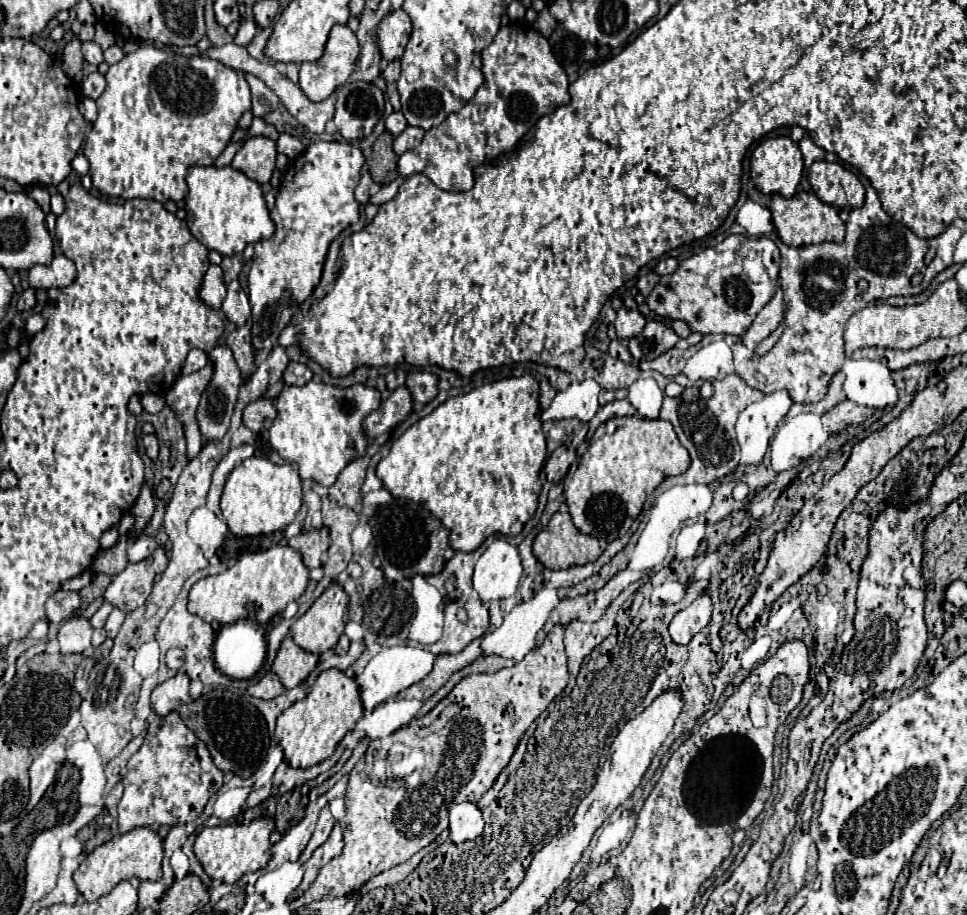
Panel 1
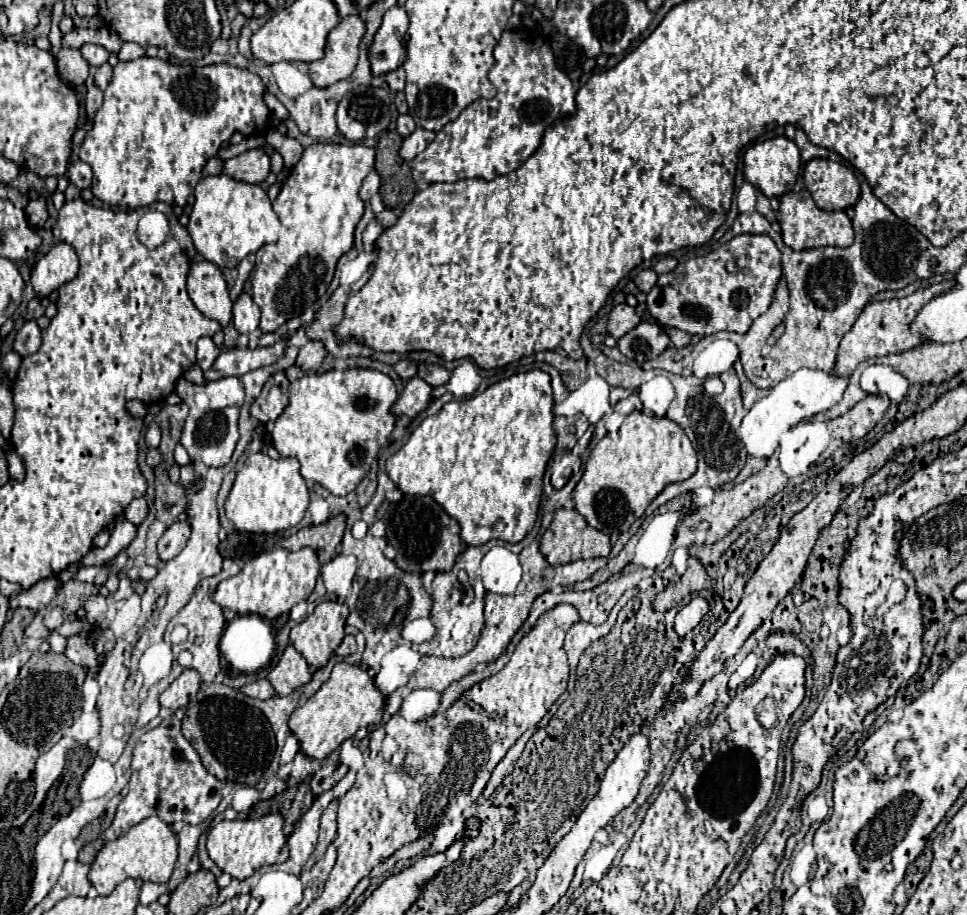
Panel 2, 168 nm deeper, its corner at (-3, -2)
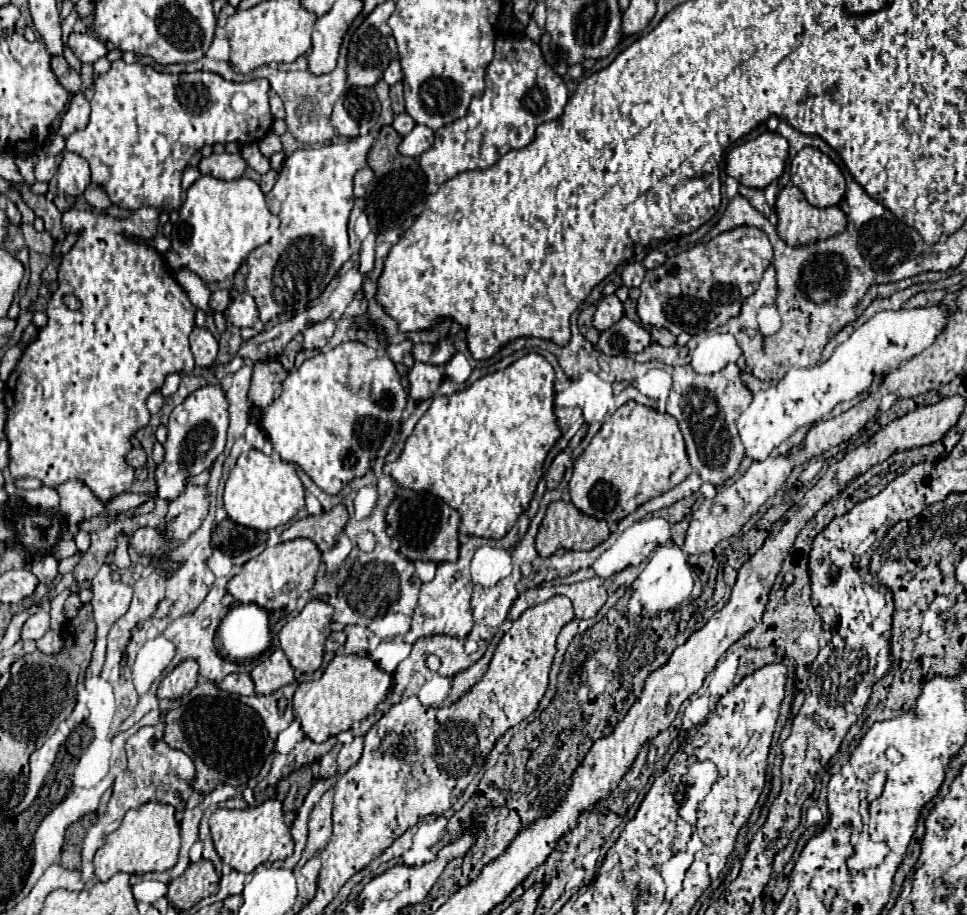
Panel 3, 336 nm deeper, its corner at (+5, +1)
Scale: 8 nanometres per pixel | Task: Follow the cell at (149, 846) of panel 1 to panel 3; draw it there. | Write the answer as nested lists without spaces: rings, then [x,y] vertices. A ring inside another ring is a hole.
[[[146,801],[136,809],[130,809],[120,827],[106,837],[106,843],[96,851],[94,869],[98,881],[108,881],[112,875],[124,871],[144,875],[150,871],[166,871],[176,865],[180,851],[180,825],[176,821],[176,809],[158,801]]]

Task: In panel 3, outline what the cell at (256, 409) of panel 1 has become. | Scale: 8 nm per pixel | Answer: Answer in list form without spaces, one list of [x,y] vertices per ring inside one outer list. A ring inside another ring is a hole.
[[[260,361],[254,365],[254,373],[252,373],[252,385],[250,385],[250,401],[260,407],[266,409],[282,391],[282,381],[286,379],[286,369],[282,367],[280,361]]]

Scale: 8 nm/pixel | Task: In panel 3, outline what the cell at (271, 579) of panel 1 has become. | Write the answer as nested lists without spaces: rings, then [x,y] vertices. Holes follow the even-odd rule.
[[[292,539],[278,543],[276,547],[266,547],[258,557],[244,563],[240,573],[228,581],[226,589],[240,603],[256,603],[264,609],[282,609],[290,599],[298,599],[304,591],[310,591],[314,587],[320,565],[322,553],[314,541]]]

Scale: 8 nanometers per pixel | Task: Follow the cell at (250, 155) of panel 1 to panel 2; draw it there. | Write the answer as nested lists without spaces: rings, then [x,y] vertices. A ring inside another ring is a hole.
[[[262,148],[246,150],[244,154],[224,162],[224,174],[250,184],[260,184],[270,174],[270,156]]]

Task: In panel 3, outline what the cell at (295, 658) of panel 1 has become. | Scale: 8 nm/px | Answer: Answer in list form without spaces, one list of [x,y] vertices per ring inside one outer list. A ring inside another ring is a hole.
[[[276,649],[268,659],[258,663],[250,671],[250,677],[256,685],[256,695],[268,695],[268,693],[274,693],[276,689],[292,683],[294,669],[290,667],[284,651]]]

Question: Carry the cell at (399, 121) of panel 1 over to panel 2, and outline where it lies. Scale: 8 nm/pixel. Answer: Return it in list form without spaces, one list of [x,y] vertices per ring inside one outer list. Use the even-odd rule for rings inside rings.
[[[406,114],[406,116],[400,116],[400,118],[396,120],[396,132],[398,132],[402,138],[410,136],[414,130],[416,130],[416,124],[414,124],[414,120],[412,120],[408,114]]]

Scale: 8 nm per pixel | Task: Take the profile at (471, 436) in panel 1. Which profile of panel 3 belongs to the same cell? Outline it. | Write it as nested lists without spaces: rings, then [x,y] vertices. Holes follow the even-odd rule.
[[[528,353],[506,369],[480,377],[462,391],[434,397],[430,409],[406,439],[402,455],[394,463],[386,463],[384,473],[406,489],[436,493],[436,497],[458,509],[462,517],[460,533],[502,539],[528,509],[542,477],[544,459],[560,435],[554,415],[554,369],[540,353]]]

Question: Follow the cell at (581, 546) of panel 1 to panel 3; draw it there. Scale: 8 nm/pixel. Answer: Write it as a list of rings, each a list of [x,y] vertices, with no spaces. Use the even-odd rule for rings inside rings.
[[[554,501],[550,503],[544,521],[540,523],[538,535],[536,535],[536,551],[542,557],[550,557],[554,555],[560,547],[562,549],[574,549],[574,551],[588,551],[594,549],[596,545],[600,545],[602,541],[606,541],[610,535],[610,529],[606,525],[606,521],[584,515],[580,509],[576,509],[576,505],[572,501]]]

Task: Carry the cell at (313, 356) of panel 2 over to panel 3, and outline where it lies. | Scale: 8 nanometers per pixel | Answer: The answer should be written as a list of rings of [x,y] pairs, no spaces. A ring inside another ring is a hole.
[[[332,319],[328,321],[322,321],[322,323],[316,323],[316,325],[310,325],[306,331],[304,331],[304,341],[302,341],[302,347],[304,349],[322,349],[328,339],[332,337],[336,329],[336,323]]]

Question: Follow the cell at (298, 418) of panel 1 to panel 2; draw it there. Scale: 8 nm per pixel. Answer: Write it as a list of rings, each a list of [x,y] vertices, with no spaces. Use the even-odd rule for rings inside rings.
[[[330,370],[326,374],[304,374],[290,384],[290,402],[278,416],[272,442],[280,456],[292,456],[300,462],[300,474],[304,480],[314,480],[336,496],[346,496],[368,474],[370,464],[378,456],[378,450],[388,444],[396,418],[390,414],[390,406],[398,398],[394,382],[376,370]]]

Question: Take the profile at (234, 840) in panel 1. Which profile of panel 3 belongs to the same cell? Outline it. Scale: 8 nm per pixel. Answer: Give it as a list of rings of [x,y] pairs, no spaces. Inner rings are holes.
[[[268,799],[250,809],[216,809],[210,815],[210,831],[222,863],[240,873],[250,873],[270,859],[282,861],[294,851],[294,839],[290,835],[290,827],[284,823],[284,811],[278,799]]]

